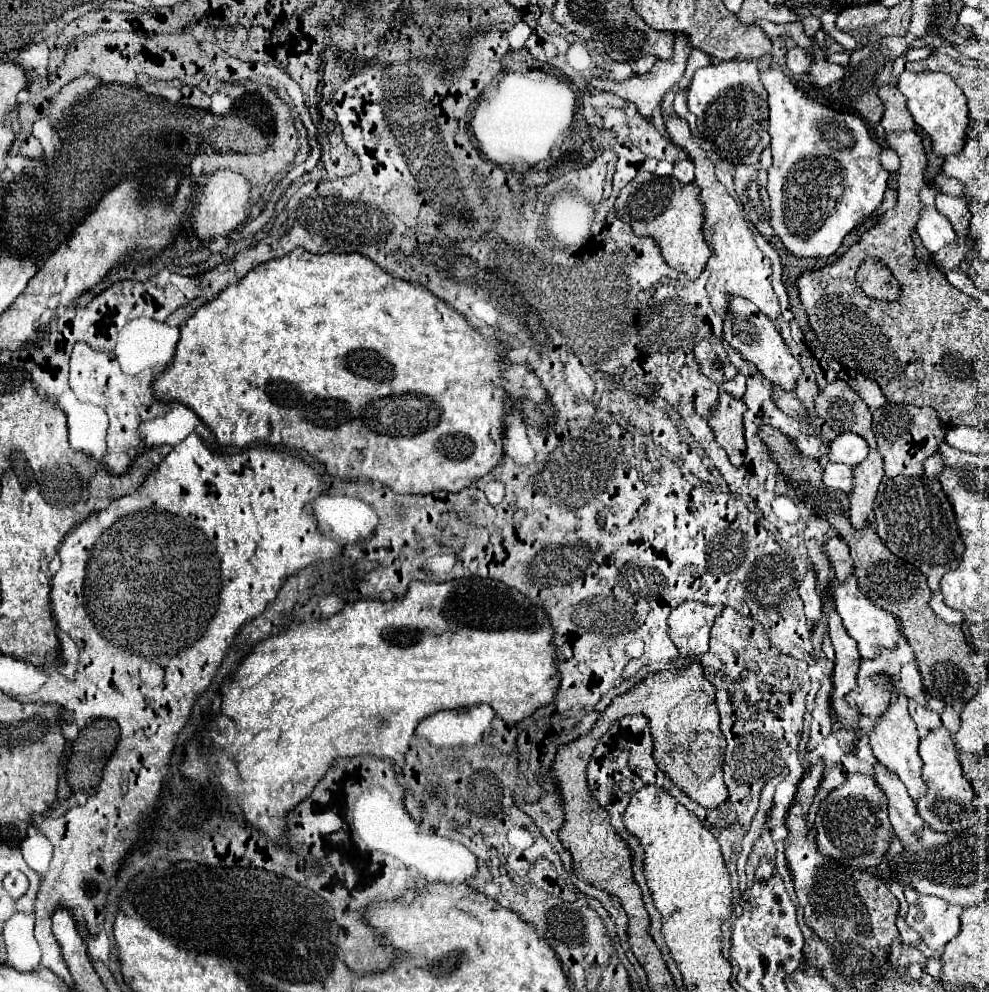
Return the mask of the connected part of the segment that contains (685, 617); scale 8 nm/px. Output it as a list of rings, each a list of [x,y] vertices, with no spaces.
[[[683,602],[669,614],[669,638],[677,646],[681,658],[701,656],[709,648],[709,630],[713,618],[721,610],[721,604],[707,606],[701,602]]]

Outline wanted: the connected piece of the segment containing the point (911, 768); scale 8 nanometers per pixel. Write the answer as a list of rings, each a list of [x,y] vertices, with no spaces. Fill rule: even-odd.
[[[899,692],[893,700],[893,704],[889,706],[889,710],[879,718],[879,722],[875,724],[873,732],[869,734],[869,744],[871,744],[871,750],[875,754],[875,758],[885,764],[891,772],[895,772],[899,776],[899,780],[907,786],[909,790],[909,796],[913,800],[921,798],[923,792],[927,790],[925,782],[921,780],[921,758],[919,758],[919,734],[917,734],[917,728],[915,728],[915,722],[911,720],[909,716],[909,710],[907,710],[907,696],[903,692]]]

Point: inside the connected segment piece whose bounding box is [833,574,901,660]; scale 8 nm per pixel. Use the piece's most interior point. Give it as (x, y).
(871, 627)

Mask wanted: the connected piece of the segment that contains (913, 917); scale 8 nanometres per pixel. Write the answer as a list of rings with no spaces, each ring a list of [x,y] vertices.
[[[911,886],[903,888],[907,902],[909,902],[909,912],[905,922],[917,930],[923,938],[923,942],[939,950],[943,948],[951,938],[957,936],[961,930],[961,906],[951,906],[945,900],[937,896],[925,896],[915,892]]]

